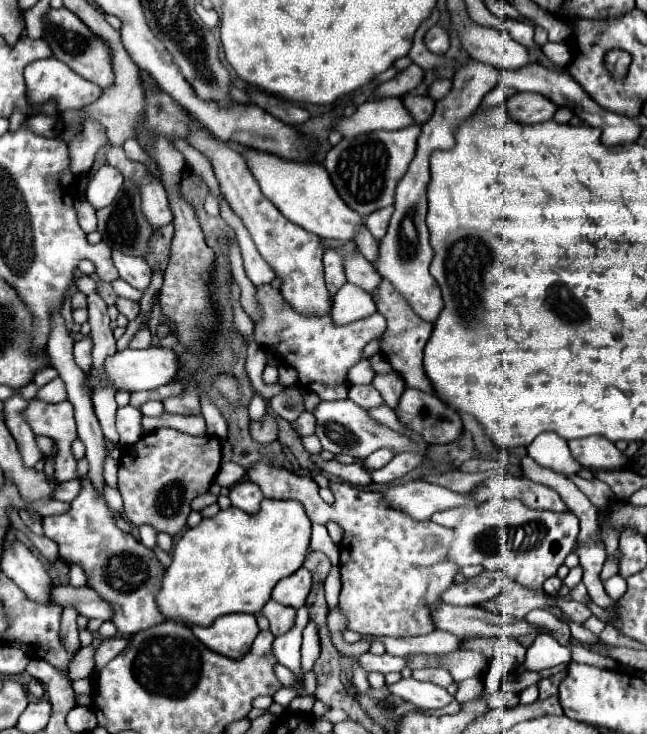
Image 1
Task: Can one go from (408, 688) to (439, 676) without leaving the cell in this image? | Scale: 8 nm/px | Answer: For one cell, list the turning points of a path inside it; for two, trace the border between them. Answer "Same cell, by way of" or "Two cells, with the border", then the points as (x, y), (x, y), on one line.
Two cells, with the border (412, 677), (417, 679), (417, 681), (435, 683), (435, 685), (440, 685), (441, 687), (448, 689)

